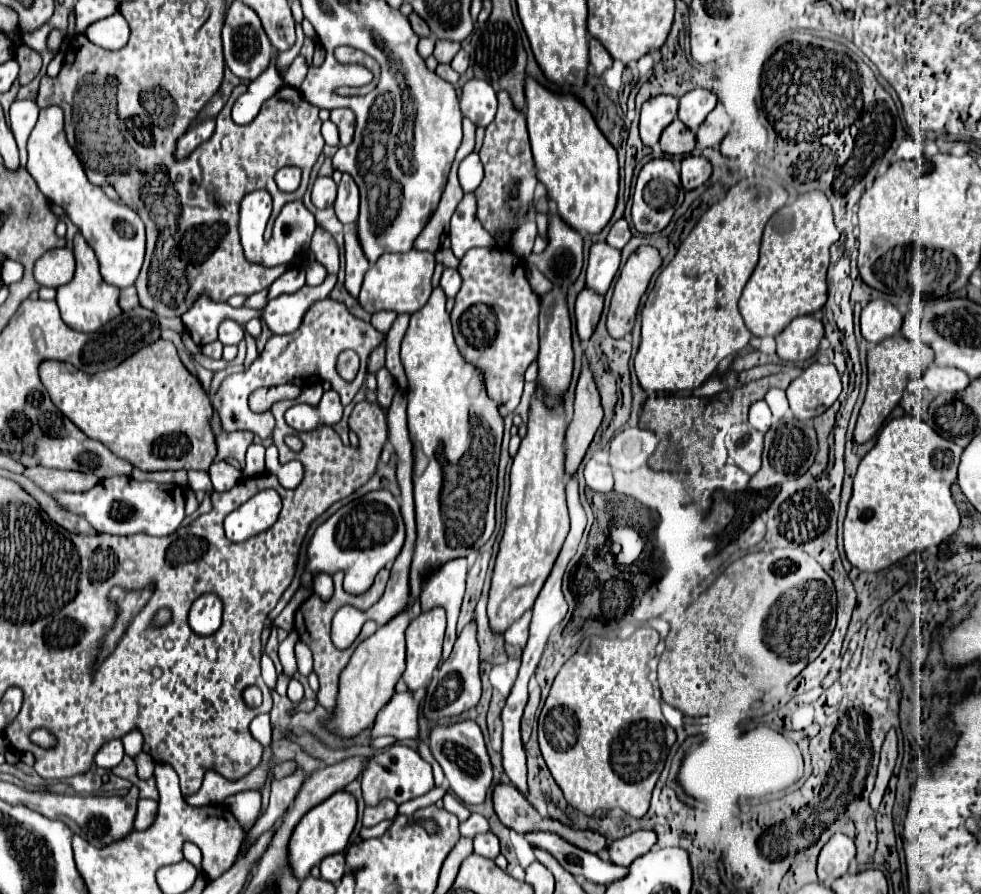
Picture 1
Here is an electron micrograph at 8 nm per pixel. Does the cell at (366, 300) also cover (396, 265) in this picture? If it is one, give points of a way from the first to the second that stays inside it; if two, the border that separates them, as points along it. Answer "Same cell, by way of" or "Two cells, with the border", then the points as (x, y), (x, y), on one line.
Same cell, by way of (368, 300), (374, 286)

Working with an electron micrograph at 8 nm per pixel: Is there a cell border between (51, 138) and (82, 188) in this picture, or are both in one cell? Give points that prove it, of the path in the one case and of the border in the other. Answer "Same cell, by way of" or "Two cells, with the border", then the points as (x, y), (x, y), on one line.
Same cell, by way of (55, 167)

